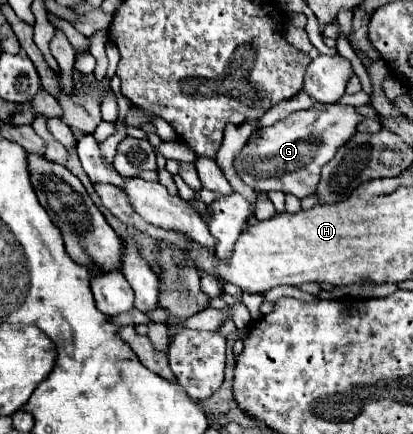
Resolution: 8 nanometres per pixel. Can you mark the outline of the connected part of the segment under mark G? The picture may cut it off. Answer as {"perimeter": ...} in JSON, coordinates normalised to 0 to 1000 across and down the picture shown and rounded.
{"perimeter":[[[787,240],[709,258],[700,272],[608,309],[588,341],[588,364],[584,350],[569,364],[569,392],[613,438],[680,438],[690,447],[738,456],[763,442],[777,387],[811,359],[811,346],[860,309],[874,276],[879,267],[864,263],[855,244],[826,240]]]}

